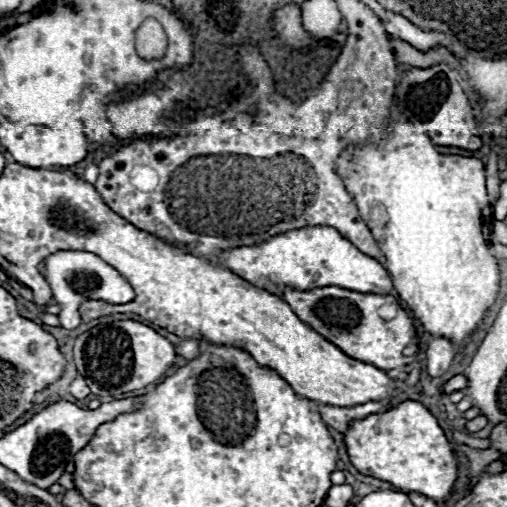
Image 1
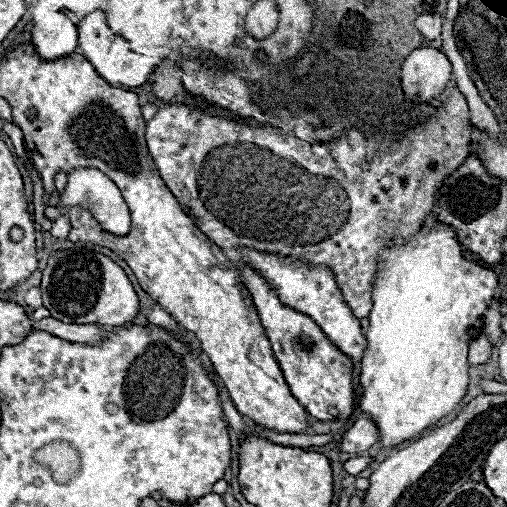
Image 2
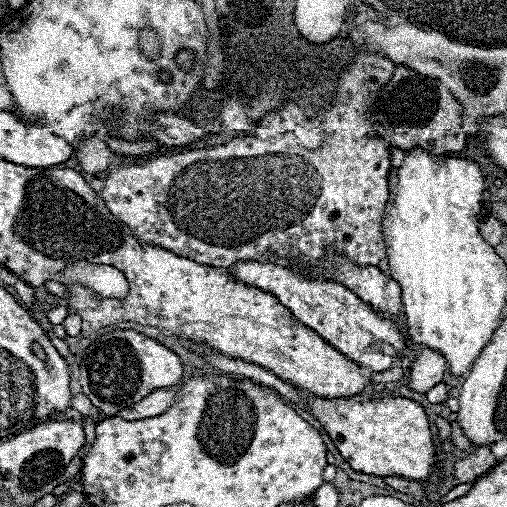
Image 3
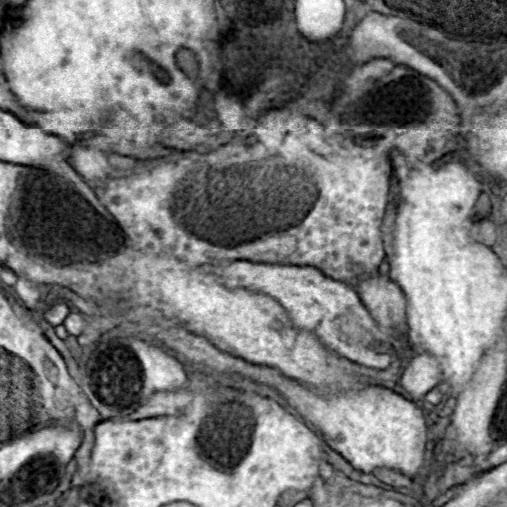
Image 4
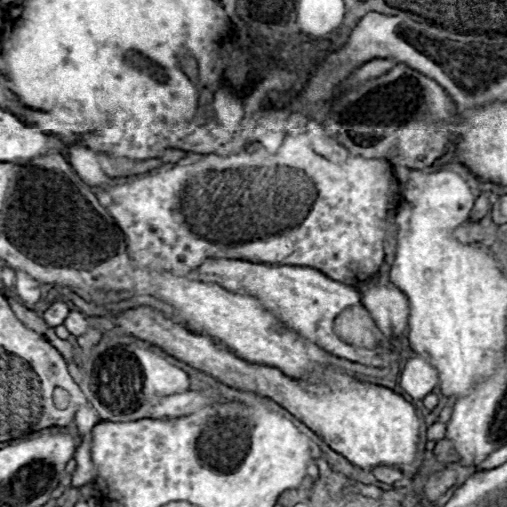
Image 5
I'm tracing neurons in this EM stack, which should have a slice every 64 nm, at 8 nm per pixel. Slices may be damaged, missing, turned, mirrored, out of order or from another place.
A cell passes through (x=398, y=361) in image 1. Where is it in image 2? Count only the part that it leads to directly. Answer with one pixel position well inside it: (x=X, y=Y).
(x=319, y=376)

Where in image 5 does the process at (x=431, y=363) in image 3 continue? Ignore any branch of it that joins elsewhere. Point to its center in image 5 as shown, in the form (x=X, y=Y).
(x=419, y=380)

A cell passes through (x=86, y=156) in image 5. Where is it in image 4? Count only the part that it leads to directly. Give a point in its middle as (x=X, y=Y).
(x=90, y=161)

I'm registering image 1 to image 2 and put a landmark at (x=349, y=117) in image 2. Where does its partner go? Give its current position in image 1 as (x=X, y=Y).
(x=273, y=88)

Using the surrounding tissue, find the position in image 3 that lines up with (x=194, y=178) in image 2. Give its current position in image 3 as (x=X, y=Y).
(x=165, y=215)

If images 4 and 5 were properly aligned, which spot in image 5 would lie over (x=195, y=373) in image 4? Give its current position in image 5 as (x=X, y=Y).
(x=195, y=373)

